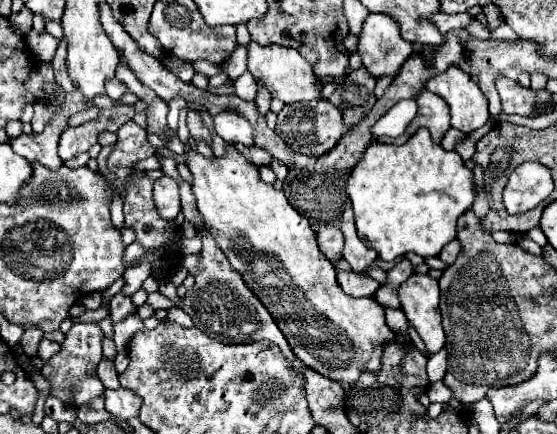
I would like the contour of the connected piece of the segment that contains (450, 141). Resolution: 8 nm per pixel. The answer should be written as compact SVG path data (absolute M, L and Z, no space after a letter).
M450 127L450 129L446 131L444 139L442 139L442 147L444 147L444 149L448 149L448 151L452 151L452 149L458 145L458 141L464 141L466 137L468 137L466 133L462 133L462 131L456 131L454 127Z

